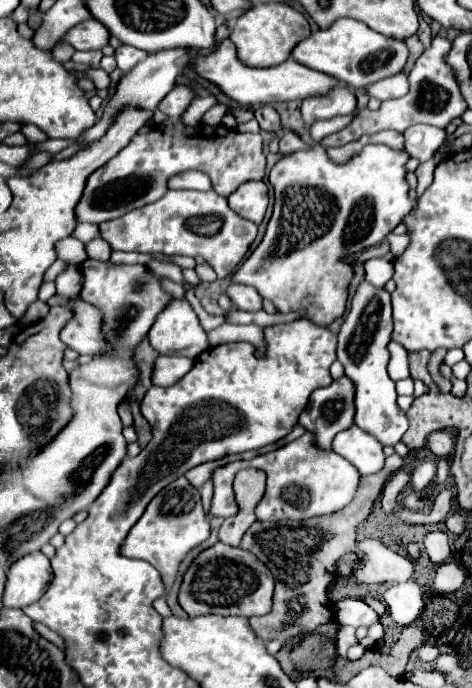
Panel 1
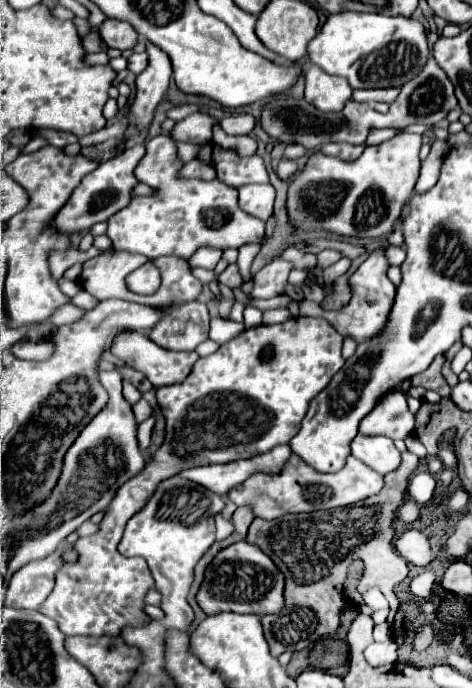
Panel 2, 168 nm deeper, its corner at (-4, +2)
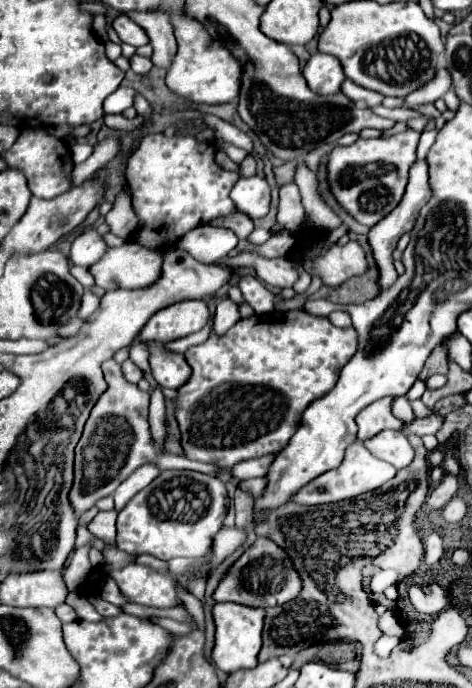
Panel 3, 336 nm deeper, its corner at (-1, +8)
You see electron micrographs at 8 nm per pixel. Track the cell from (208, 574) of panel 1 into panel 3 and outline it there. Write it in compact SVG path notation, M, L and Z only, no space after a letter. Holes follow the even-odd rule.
M258 538L240 560L228 570L224 580L214 592L216 602L238 602L244 606L282 606L294 600L302 590L302 580L290 560L290 556L270 538Z

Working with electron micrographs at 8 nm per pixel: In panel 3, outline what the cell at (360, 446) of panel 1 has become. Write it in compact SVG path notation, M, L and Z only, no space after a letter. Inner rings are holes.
M382 430L374 438L366 440L364 446L370 448L374 456L380 456L396 468L406 468L414 460L414 448L400 430Z

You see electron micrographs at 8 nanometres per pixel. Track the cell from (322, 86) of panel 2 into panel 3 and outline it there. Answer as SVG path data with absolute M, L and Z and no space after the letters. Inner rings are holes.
M316 52L304 66L304 78L308 80L310 90L314 90L316 94L336 94L340 90L340 84L344 82L344 72L340 66L340 60L330 56L330 54L322 54Z

